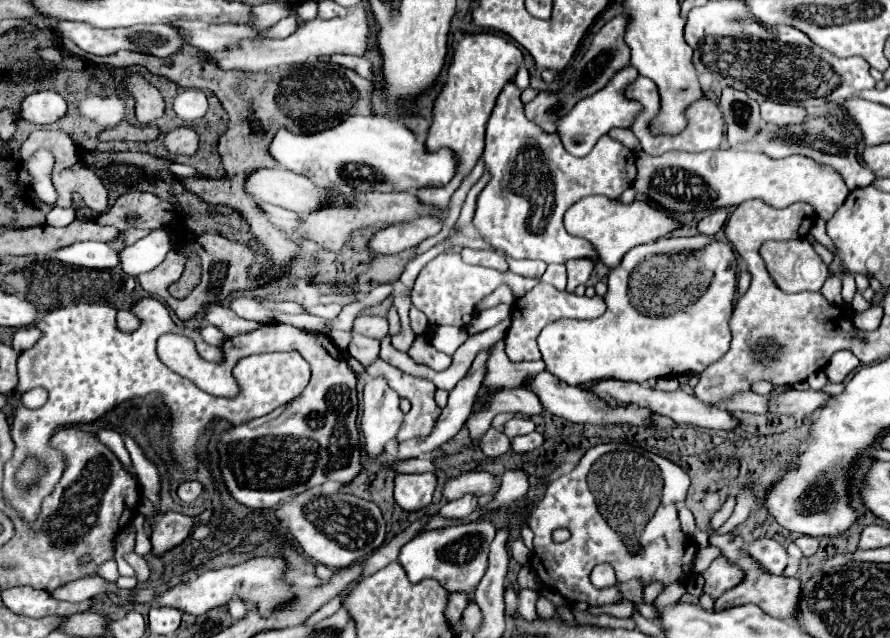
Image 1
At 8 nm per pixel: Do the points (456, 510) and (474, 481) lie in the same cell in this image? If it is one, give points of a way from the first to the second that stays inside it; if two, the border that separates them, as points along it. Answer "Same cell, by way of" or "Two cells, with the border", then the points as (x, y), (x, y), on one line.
Two cells, with the border (444, 501), (457, 500), (461, 497), (467, 496), (468, 494), (473, 494), (474, 496), (478, 497)

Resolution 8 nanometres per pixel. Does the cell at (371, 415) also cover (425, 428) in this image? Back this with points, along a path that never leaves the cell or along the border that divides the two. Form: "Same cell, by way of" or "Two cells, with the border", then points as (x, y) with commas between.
Two cells, with the border (396, 442), (398, 432), (402, 427), (405, 415)

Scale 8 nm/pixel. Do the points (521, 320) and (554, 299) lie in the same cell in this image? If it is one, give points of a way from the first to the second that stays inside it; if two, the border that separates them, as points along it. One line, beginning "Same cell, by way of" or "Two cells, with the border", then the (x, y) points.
Same cell, by way of (522, 321)

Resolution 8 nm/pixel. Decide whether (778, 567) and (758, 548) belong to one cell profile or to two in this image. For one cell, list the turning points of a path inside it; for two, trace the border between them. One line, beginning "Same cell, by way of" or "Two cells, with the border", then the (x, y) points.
Same cell, by way of (765, 561)

